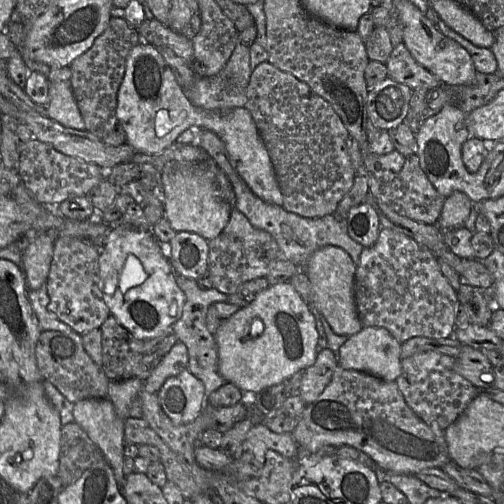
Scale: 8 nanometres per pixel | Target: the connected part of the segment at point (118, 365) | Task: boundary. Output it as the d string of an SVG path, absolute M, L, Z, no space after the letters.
M110 315L100 327L102 333L102 369L110 381L135 377L144 354L145 340L134 337Z

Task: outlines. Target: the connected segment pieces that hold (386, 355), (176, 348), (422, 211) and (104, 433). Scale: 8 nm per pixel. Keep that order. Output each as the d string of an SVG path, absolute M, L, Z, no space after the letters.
M362 327L340 347L338 364L395 381L401 374L401 343L383 327Z
M177 341L171 350L161 359L148 379L143 382L143 389L149 393L158 393L170 377L188 369L189 355L187 347Z
M416 153L406 157L402 170L391 182L381 182L364 167L363 175L367 176L369 197L389 206L396 213L425 224L437 224L445 198L432 185L420 166Z
M108 398L80 400L74 404L73 415L74 422L102 451L122 491L126 478L123 473L125 420L116 414Z

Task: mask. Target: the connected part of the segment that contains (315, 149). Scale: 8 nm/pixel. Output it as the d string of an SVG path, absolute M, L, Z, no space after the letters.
M269 62L259 64L251 73L246 91L246 108L266 146L282 192L282 207L304 218L332 215L353 186L356 171L348 151L349 132L338 114L322 97L292 74Z

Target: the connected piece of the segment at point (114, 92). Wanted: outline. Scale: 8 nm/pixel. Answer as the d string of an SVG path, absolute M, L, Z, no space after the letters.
M112 17L104 32L90 49L77 57L70 65L71 87L85 123L85 130L101 141L118 124L117 96L123 81L126 61L131 50L143 40L124 18Z

